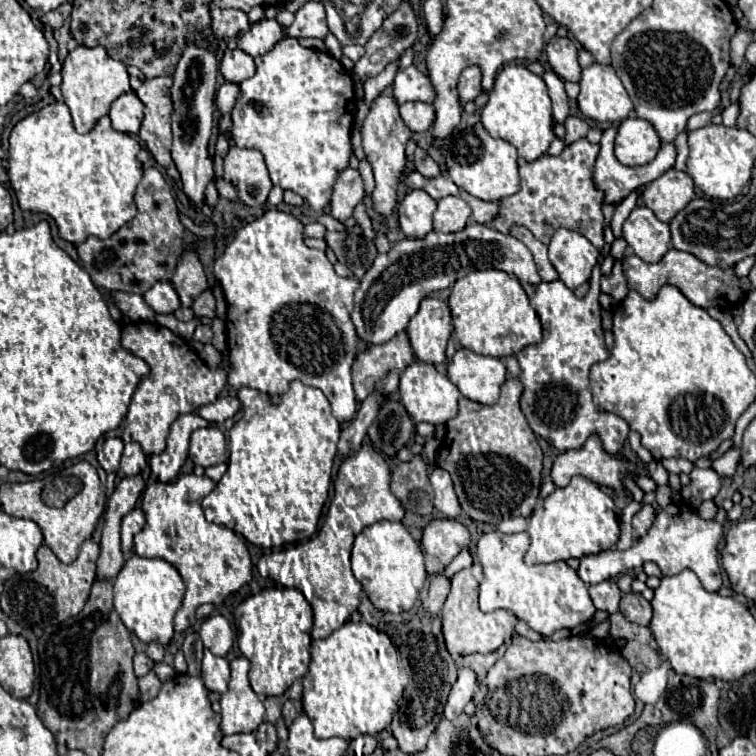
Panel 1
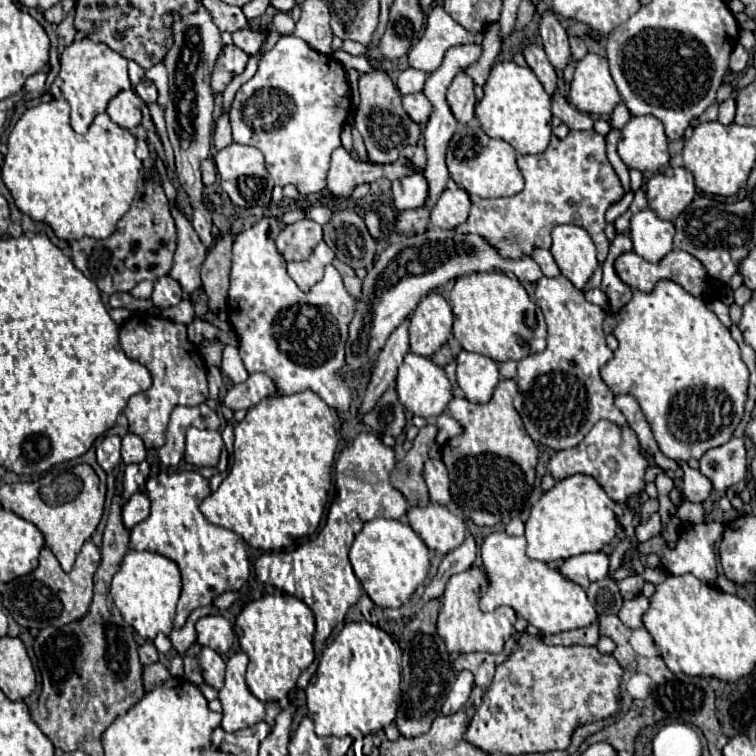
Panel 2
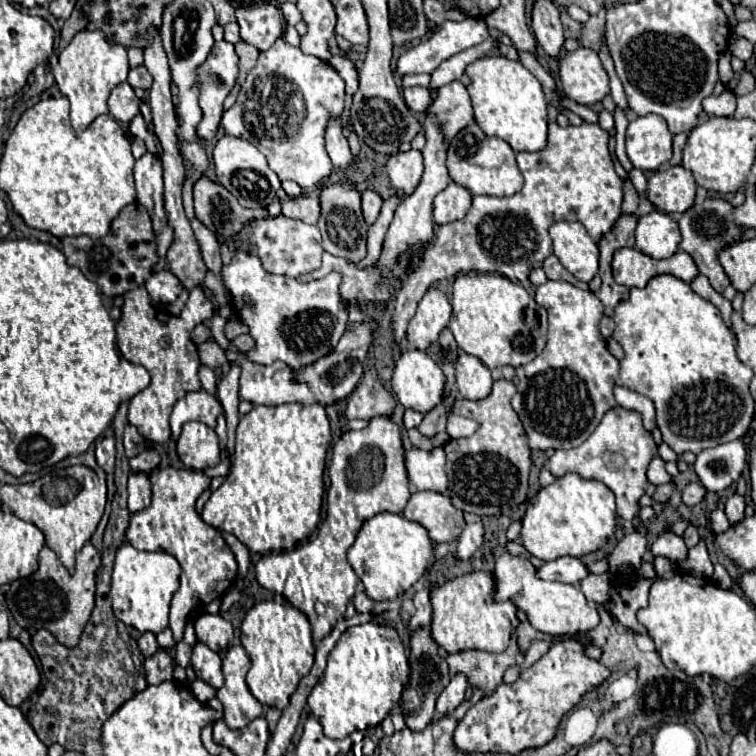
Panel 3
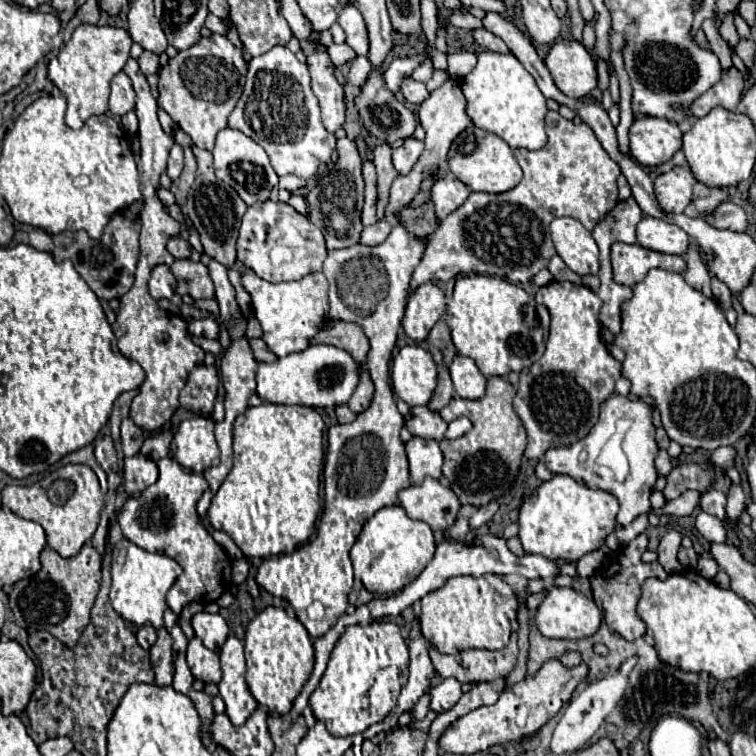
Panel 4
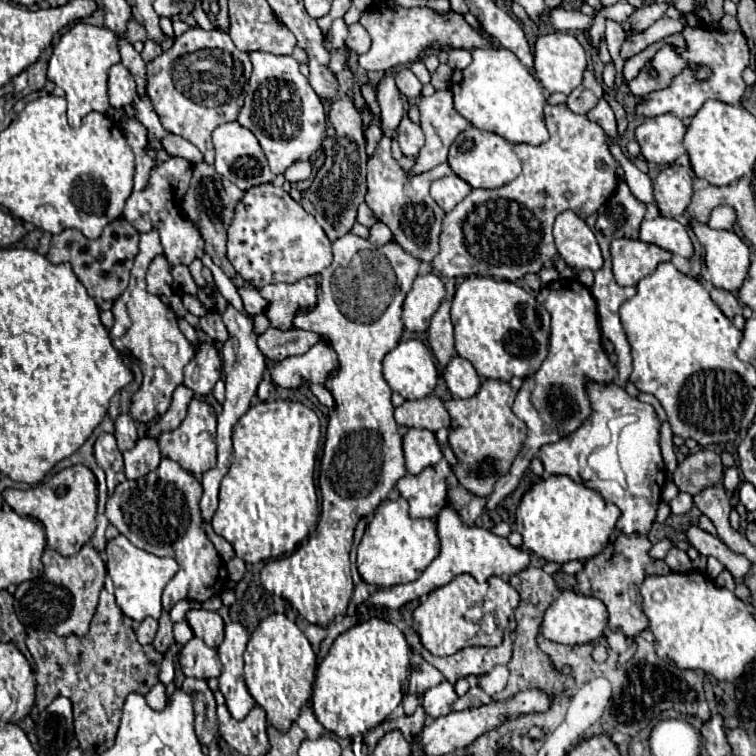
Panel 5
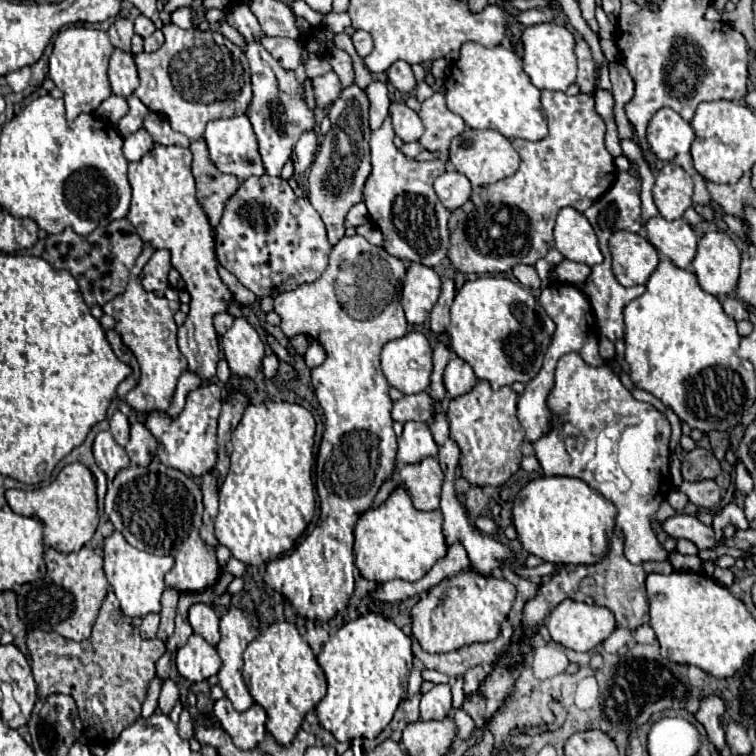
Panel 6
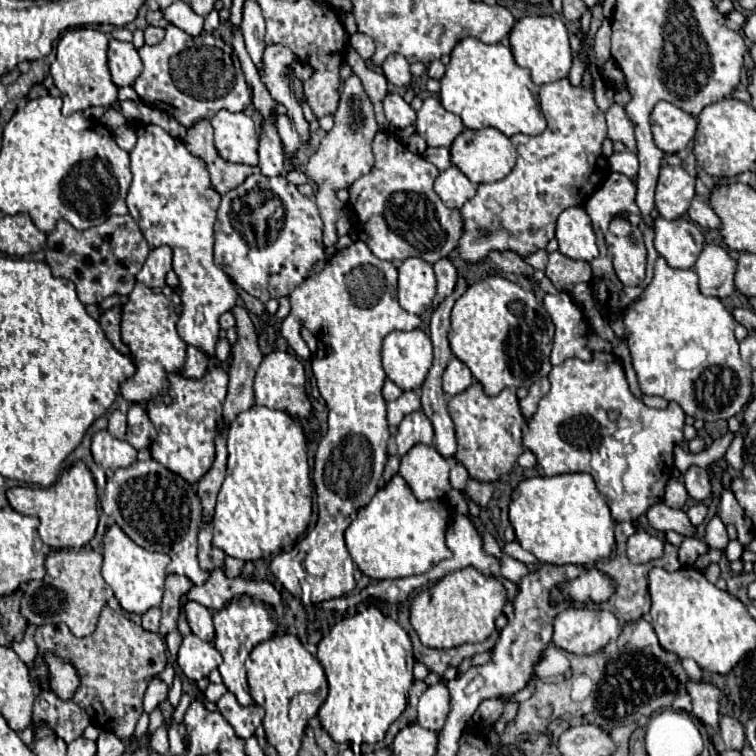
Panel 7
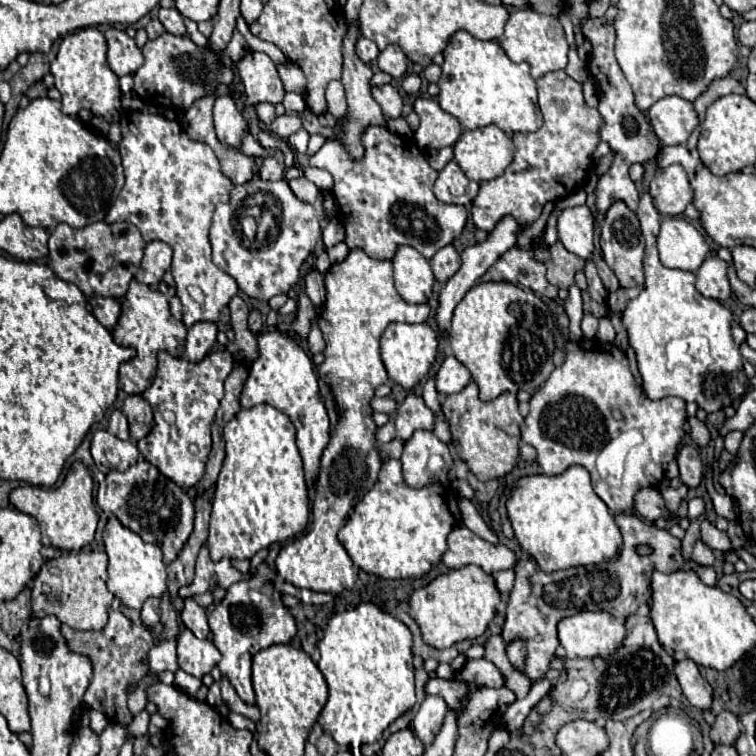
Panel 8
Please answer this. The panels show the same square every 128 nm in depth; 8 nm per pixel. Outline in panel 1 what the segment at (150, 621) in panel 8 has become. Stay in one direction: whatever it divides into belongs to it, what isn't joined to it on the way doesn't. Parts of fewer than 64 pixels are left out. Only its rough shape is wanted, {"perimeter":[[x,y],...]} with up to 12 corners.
{"perimeter":[[146,652],[134,656],[136,676],[148,674],[154,660]]}

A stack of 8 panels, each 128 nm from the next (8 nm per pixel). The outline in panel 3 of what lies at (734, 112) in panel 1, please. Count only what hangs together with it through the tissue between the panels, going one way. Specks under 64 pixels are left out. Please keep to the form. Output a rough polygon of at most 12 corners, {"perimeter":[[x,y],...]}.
{"perimeter":[[726,88],[720,96],[706,96],[708,116],[732,116],[736,96]]}

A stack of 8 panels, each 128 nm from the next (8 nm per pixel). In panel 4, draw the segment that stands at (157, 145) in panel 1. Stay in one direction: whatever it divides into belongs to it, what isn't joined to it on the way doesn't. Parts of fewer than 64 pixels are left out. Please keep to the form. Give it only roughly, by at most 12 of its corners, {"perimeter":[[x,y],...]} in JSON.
{"perimeter":[[142,52],[140,70],[150,76],[160,68],[154,52]]}

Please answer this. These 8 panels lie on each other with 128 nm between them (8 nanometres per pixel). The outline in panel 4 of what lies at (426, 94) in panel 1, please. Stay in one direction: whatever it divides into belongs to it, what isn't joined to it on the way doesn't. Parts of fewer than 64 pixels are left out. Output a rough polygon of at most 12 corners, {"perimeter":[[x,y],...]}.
{"perimeter":[[424,60],[412,74],[418,82],[428,82],[434,74],[432,60]]}

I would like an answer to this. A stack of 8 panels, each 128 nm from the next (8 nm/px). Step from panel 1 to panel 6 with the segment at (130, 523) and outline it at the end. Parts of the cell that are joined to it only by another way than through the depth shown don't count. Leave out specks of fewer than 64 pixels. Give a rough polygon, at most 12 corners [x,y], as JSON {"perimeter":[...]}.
{"perimeter":[[142,422],[130,424],[126,452],[148,466],[156,456],[156,438]]}

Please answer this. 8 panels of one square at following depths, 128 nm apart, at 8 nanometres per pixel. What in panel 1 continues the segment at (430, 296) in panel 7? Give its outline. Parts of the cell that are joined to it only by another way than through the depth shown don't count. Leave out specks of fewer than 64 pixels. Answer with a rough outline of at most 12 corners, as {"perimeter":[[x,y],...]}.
{"perimeter":[[424,298],[408,322],[420,362],[446,362],[452,314]]}

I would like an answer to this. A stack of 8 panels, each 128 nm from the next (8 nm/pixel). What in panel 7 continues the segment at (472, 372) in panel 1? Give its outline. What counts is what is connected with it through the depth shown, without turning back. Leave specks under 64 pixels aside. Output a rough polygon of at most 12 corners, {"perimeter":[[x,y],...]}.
{"perimeter":[[452,356],[442,376],[444,392],[454,394],[472,384],[472,372]]}

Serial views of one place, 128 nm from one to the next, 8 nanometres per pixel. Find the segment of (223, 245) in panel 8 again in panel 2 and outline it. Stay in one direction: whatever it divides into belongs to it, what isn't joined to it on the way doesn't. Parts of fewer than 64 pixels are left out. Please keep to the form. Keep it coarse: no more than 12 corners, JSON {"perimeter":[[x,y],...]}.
{"perimeter":[[304,218],[272,238],[286,262],[308,260],[322,226]]}

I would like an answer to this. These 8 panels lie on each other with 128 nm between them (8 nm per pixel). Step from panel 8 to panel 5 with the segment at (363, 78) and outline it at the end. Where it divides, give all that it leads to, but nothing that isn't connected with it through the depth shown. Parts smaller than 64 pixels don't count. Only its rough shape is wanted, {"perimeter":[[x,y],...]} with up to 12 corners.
{"perimeter":[[330,102],[336,130],[300,204],[334,242],[366,194],[362,110]]}

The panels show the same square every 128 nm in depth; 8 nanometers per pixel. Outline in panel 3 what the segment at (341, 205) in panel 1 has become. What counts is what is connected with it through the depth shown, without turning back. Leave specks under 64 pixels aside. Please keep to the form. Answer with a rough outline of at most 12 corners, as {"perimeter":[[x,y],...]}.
{"perimeter":[[342,118],[328,122],[326,150],[336,168],[346,168]]}

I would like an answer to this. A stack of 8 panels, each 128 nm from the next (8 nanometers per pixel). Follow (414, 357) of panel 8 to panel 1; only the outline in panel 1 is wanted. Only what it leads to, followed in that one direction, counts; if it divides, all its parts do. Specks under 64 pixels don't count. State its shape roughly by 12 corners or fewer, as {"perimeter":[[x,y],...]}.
{"perimeter":[[434,364],[400,374],[400,402],[416,422],[446,424],[460,390]]}

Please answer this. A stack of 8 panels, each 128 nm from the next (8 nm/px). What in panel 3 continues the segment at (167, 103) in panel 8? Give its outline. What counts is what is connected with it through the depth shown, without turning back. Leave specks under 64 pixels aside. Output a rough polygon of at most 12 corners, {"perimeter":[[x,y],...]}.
{"perimeter":[[216,42],[196,68],[202,120],[196,136],[212,140],[224,100],[238,78],[238,56]]}

